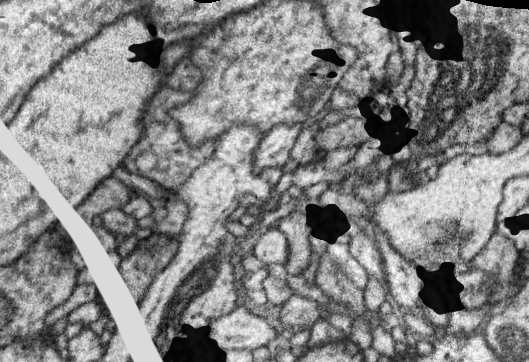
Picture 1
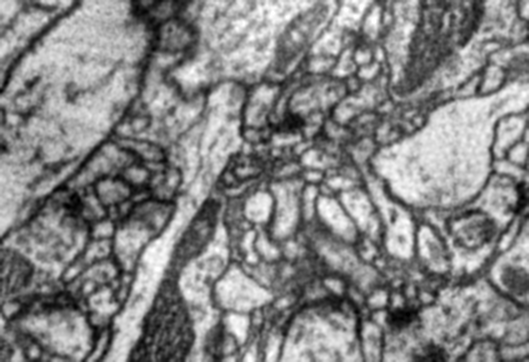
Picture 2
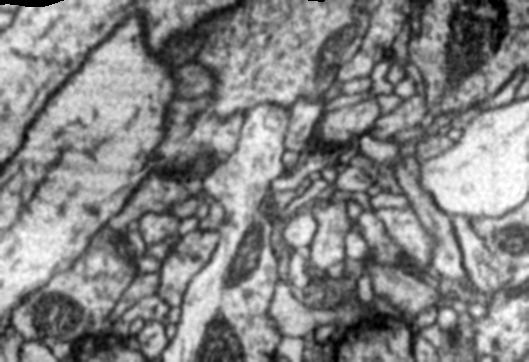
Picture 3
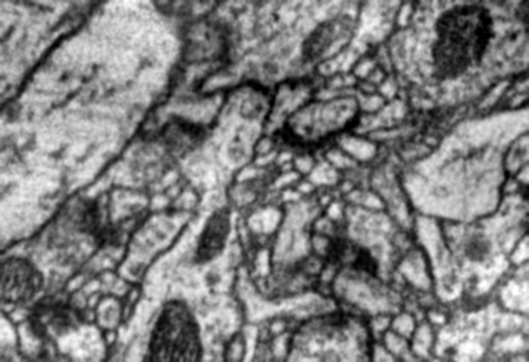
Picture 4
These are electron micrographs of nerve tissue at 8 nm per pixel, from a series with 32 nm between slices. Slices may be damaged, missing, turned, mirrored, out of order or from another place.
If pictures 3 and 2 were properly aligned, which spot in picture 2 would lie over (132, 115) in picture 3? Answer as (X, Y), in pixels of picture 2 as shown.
(117, 63)

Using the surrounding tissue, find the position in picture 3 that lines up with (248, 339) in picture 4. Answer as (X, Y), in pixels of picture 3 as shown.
(293, 352)

